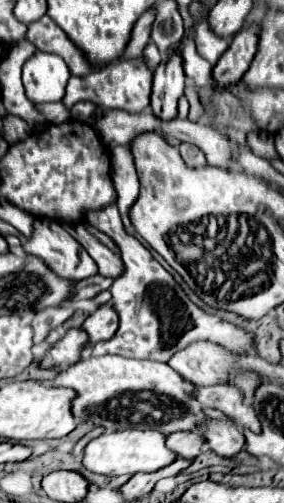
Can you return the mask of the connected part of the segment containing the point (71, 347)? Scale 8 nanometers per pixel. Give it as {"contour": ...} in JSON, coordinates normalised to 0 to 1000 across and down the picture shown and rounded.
{"contour":[[[243,654],[194,686],[180,686],[158,698],[158,706],[130,718],[130,726],[151,734],[250,726],[285,714],[306,686],[313,686],[313,670],[292,654]]]}

